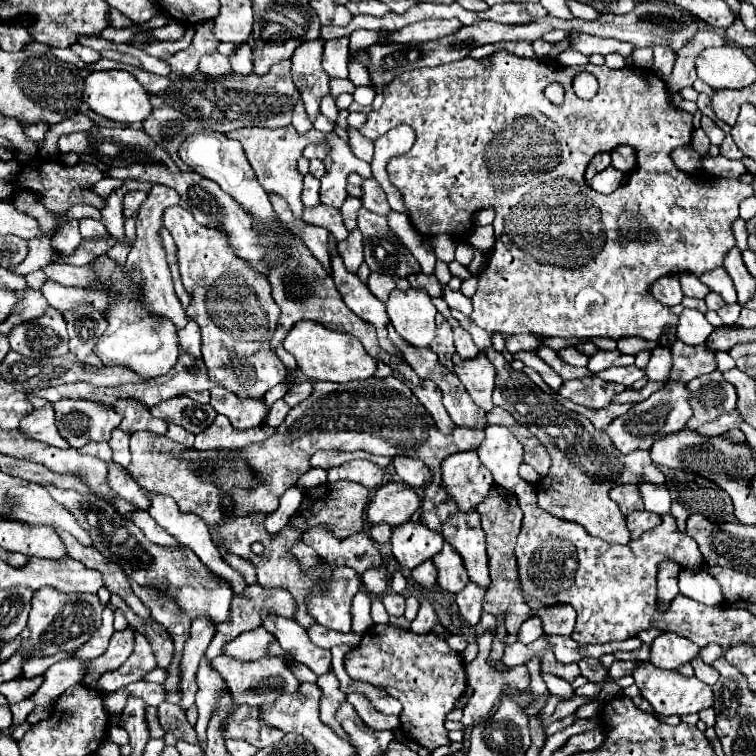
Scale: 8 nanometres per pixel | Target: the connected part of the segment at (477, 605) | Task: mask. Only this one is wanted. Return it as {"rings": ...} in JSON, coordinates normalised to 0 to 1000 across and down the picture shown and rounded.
{"rings":[[[619,771],[606,787],[603,787],[603,798],[606,798],[606,806],[611,811],[611,819],[619,824],[619,827],[632,827],[635,821],[635,813],[638,813],[638,790],[640,790],[640,779],[632,776],[632,774],[624,774]]]}

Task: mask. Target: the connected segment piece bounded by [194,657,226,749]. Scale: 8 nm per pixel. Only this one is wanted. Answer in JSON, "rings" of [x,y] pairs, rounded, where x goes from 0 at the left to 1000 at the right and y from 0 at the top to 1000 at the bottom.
{"rings":[[[267,869],[262,890],[259,890],[259,906],[262,906],[262,917],[259,917],[259,935],[262,935],[262,956],[257,959],[259,972],[265,975],[262,988],[270,991],[270,980],[272,980],[272,962],[275,954],[280,948],[280,938],[286,938],[286,927],[291,927],[291,917],[296,917],[296,898],[291,896],[291,890],[286,890],[275,872]]]}

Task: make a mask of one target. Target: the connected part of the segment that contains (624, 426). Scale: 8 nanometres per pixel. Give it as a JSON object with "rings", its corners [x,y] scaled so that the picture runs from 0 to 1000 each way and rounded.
{"rings":[[[884,504],[878,509],[878,515],[873,515],[870,520],[860,522],[854,530],[849,533],[841,533],[836,541],[833,541],[833,552],[831,546],[812,554],[802,573],[804,578],[810,581],[812,591],[823,599],[836,599],[841,594],[860,594],[862,586],[876,578],[876,575],[884,575],[884,573],[892,573],[897,567],[902,567],[907,562],[907,557],[915,552],[915,538],[913,538],[913,517],[907,515],[907,507],[905,504]]]}

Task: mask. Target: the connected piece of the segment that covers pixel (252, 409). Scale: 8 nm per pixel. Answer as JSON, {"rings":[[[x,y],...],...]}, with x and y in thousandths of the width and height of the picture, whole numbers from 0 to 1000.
{"rings":[[[283,512],[278,520],[278,536],[286,541],[286,546],[299,549],[310,567],[333,567],[344,562],[349,557],[349,549],[354,546],[349,530],[307,525],[307,520],[296,512]]]}

